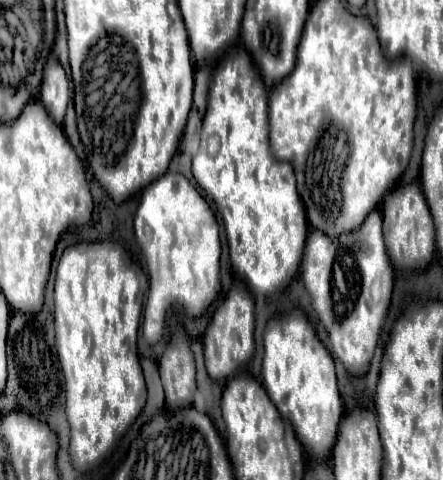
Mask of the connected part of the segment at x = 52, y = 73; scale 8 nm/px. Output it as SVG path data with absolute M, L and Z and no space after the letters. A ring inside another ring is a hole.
M54 55L48 57L48 63L44 67L44 77L42 77L42 89L40 89L40 99L42 105L46 107L48 115L60 125L64 115L66 115L66 105L70 99L70 89L68 89L68 79Z

